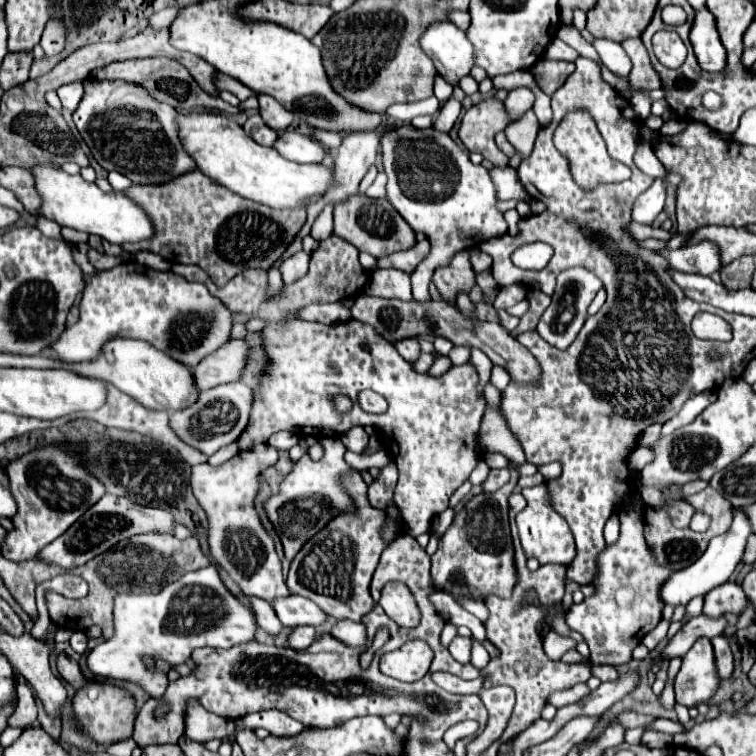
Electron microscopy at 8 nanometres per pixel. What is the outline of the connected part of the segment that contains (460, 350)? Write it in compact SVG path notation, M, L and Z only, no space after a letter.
M453 347L447 357L453 361L453 365L463 365L469 361L469 347Z

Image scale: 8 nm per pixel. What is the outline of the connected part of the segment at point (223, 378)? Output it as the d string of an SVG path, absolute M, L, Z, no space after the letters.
M233 339L231 343L225 343L217 351L209 353L191 369L195 389L205 391L221 383L237 381L245 367L245 357L247 357L247 343L243 339Z

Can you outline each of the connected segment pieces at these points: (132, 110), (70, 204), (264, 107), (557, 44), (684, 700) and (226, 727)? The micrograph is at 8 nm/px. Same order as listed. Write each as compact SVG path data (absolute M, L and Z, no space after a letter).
M85 79L83 85L85 85L85 95L73 113L73 121L81 137L89 145L93 157L105 171L119 171L135 183L165 183L167 179L175 179L195 169L193 159L183 151L179 143L177 127L175 127L177 111L171 105L153 99L145 87L121 79L113 79L113 81Z
M33 165L31 173L35 177L35 189L41 197L39 213L57 221L61 227L93 233L115 245L123 245L127 241L135 243L151 237L151 219L147 219L145 211L131 203L131 199L127 199L123 193L103 193L95 183L87 183L81 175L69 175L55 165Z
M259 93L257 99L259 99L259 113L261 113L263 121L265 121L271 129L275 129L275 131L285 131L285 129L291 125L291 121L293 121L291 111L283 109L273 97L267 97L267 95Z
M557 37L547 45L547 51L545 51L545 59L559 59L568 62L574 62L578 58L579 54L569 45L565 45L563 41L559 41Z
M699 637L695 645L683 655L683 665L675 675L675 699L685 707L709 701L717 687L719 675L715 671L715 655L711 641Z
M189 703L187 717L185 717L185 737L205 743L211 739L223 739L233 729L235 729L233 721L211 715L211 713L203 711L203 707L199 707L197 703Z

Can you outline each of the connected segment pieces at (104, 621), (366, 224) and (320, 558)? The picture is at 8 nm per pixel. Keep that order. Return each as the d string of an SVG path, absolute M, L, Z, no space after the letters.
M141 533L133 535L131 539L119 541L117 549L109 549L103 555L97 555L89 563L71 569L89 583L89 593L81 599L69 600L57 597L51 593L46 597L51 621L73 631L85 631L89 625L99 625L103 629L103 637L111 639L115 625L113 625L113 599L117 593L129 593L133 589L143 587L165 587L175 579L181 579L183 573L197 571L209 565L209 559L201 553L199 541L195 537L187 537L183 541L175 539L171 533Z
M361 193L351 195L343 203L335 205L333 221L335 221L333 235L355 245L359 251L371 253L375 257L385 257L385 255L395 253L397 249L411 249L415 245L415 231L395 211L395 207L391 207L387 199L371 199Z
M357 469L343 473L341 483L345 493L353 501L353 511L337 513L319 533L315 533L301 547L301 551L291 561L287 587L295 595L311 599L319 605L323 613L335 619L361 621L361 617L375 605L369 595L369 583L379 563L379 557L387 547L387 543L383 543L379 535L385 513L371 509L371 505L367 503L367 483Z

